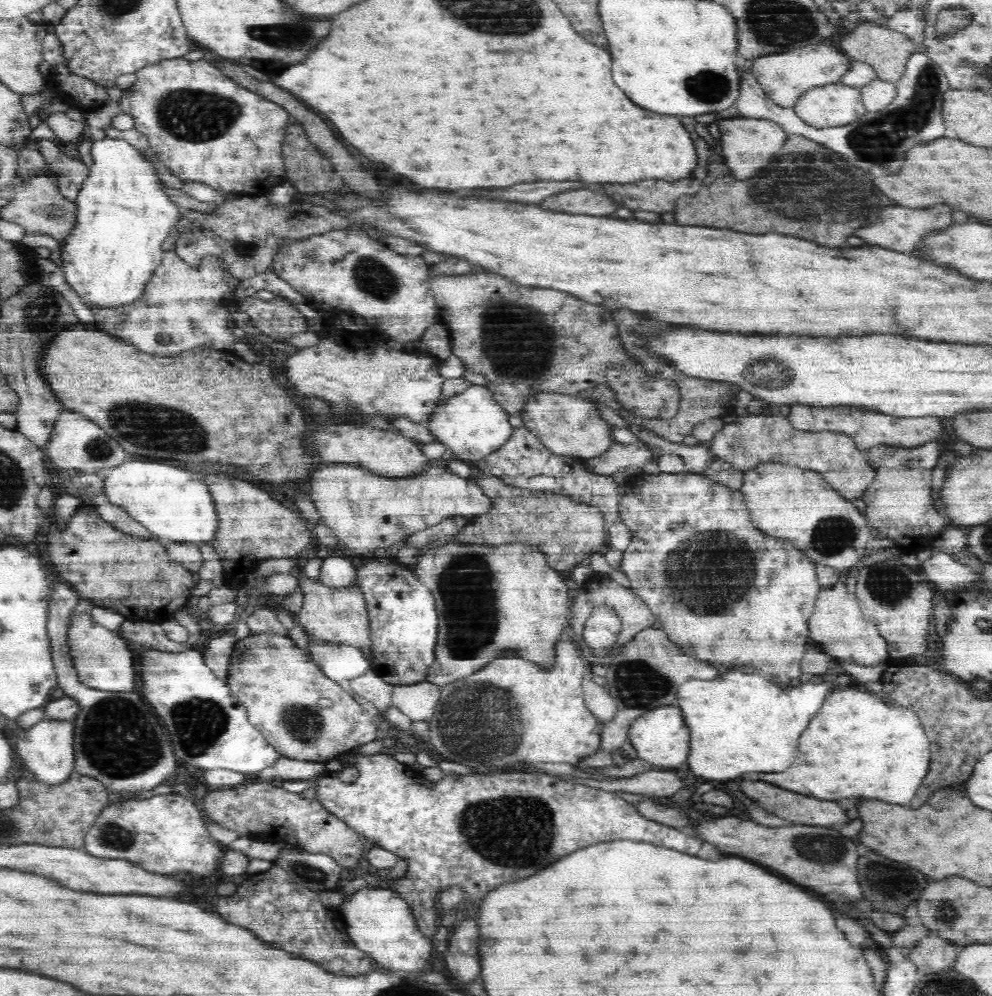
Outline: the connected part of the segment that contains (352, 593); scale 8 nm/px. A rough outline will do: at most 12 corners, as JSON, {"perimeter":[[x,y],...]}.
{"perimeter":[[302,573],[306,634],[368,650],[370,612],[357,581]]}

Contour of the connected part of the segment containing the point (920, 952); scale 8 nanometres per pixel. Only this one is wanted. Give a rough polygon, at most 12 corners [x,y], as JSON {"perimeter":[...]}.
{"perimeter":[[938,935],[906,951],[921,973],[954,965],[962,948]]}

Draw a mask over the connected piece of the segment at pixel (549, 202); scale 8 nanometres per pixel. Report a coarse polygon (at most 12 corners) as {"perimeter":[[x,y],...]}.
{"perimeter":[[588,188],[540,202],[544,210],[606,216],[616,204]]}

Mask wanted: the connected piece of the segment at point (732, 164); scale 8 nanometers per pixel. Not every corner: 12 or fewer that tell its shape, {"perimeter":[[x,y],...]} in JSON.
{"perimeter":[[718,121],[730,174],[750,178],[782,148],[776,122]]}

